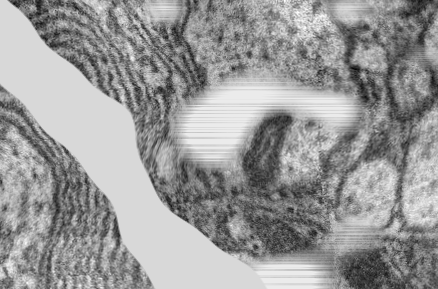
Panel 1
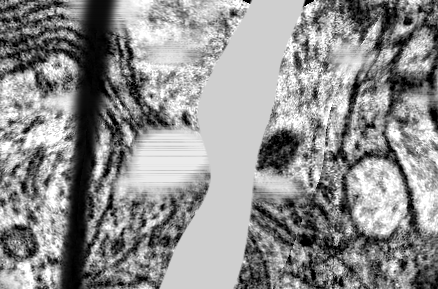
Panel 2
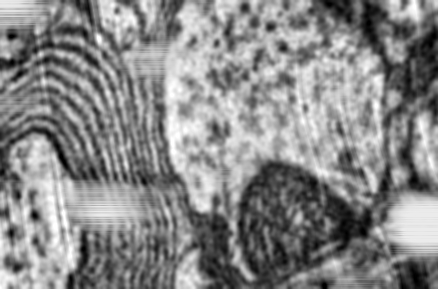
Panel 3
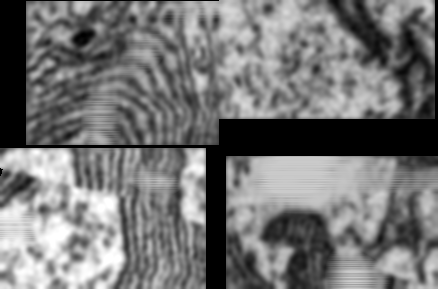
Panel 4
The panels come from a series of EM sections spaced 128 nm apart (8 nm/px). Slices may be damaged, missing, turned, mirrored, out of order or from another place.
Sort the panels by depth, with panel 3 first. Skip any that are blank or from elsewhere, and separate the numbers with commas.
3, 4, 1, 2

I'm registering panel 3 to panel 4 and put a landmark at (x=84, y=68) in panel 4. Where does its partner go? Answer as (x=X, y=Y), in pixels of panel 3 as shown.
(x=24, y=53)

